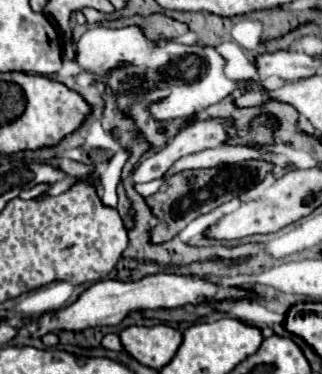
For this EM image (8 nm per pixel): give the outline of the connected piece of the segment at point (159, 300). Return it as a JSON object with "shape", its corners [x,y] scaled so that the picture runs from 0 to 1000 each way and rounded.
{"shape":[[[491,727],[416,754],[311,749],[311,754],[292,754],[280,770],[267,770],[224,813],[124,845],[118,850],[124,882],[106,898],[130,898],[143,888],[180,888],[180,882],[261,882],[261,877],[317,872],[317,866],[354,872],[404,834],[447,829],[447,824],[553,824],[553,818],[609,813],[621,802],[689,802],[689,797],[752,797],[752,791],[783,791],[783,786],[733,770],[683,770],[627,749],[596,749],[584,738],[547,738],[516,727]]]}

